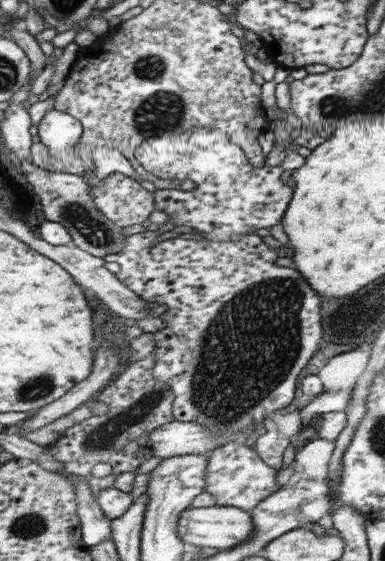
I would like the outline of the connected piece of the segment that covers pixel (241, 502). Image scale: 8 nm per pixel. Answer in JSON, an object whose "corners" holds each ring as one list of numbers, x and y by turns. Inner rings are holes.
{"corners":[[227,441,207,452,203,491,216,501,217,506,231,506,248,512,256,503,279,490,275,483,277,470,269,467,257,452,240,441]]}

